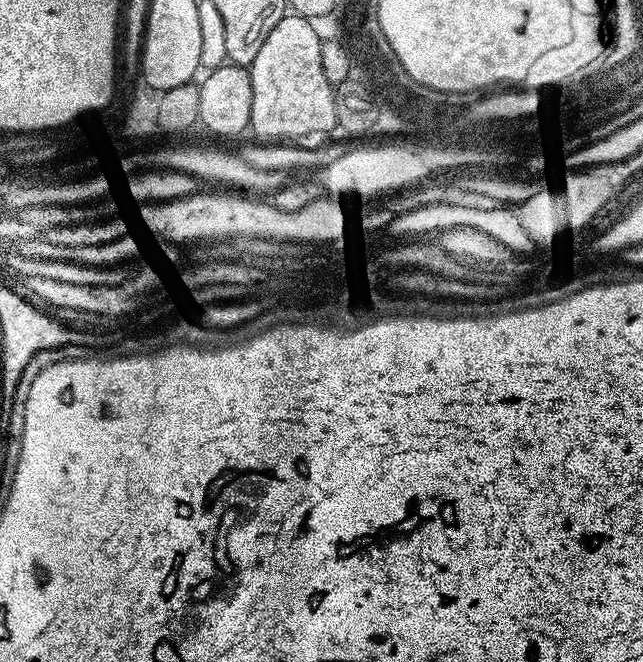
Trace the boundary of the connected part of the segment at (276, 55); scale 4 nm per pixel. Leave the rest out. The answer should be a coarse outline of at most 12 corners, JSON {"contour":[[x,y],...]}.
{"contour":[[286,14],[250,65],[251,131],[337,127],[322,36]]}

